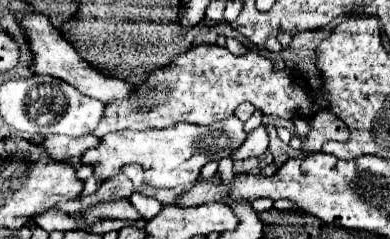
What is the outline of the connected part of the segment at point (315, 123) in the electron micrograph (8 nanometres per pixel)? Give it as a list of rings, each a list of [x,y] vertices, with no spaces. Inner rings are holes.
[[[318,112],[312,118],[312,128],[306,136],[306,142],[302,144],[302,152],[304,154],[312,154],[312,152],[320,152],[322,144],[328,140],[336,140],[336,142],[346,142],[350,138],[350,132],[346,128],[346,124],[336,118],[330,112]]]

